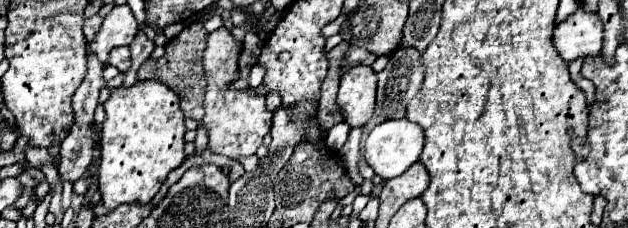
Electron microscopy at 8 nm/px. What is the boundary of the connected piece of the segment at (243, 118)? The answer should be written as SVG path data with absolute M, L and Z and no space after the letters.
M225 27L213 31L207 41L203 65L205 65L205 79L207 79L207 93L205 93L205 117L203 125L209 131L209 149L213 153L239 159L243 155L253 155L263 137L271 129L271 111L265 107L265 95L239 89L229 89L229 85L237 79L239 73L239 55L243 43L237 41L231 31Z

